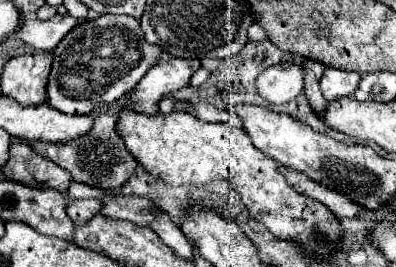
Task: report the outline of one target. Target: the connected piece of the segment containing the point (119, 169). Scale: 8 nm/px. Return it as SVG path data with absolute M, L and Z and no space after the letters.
M105 113L95 115L95 121L93 121L93 127L89 129L89 135L83 135L81 139L71 139L69 143L37 141L37 143L29 143L29 145L33 147L35 153L51 159L55 165L69 171L73 181L85 183L91 187L109 189L109 191L117 191L133 175L133 171L137 167L135 157L125 147L121 135L117 135L117 117L105 115Z

